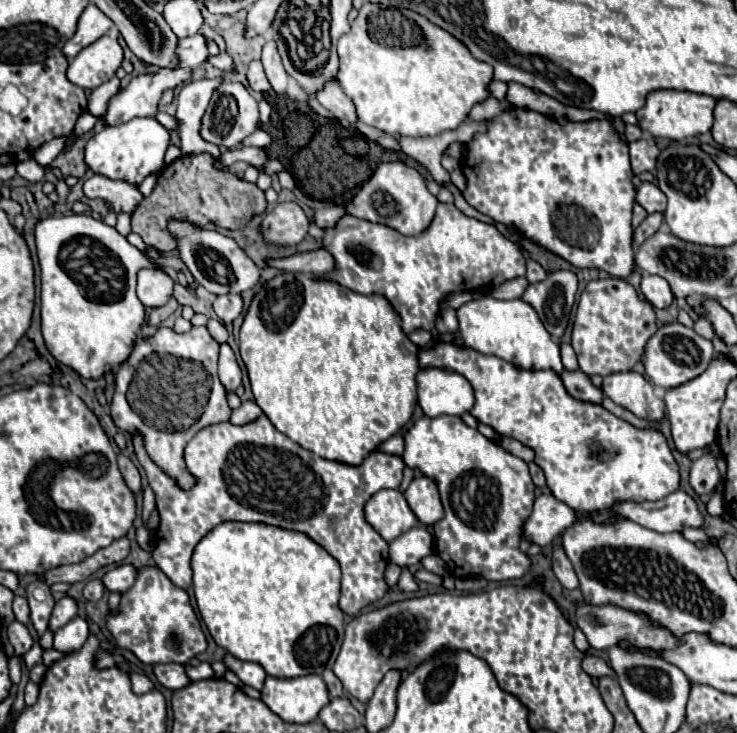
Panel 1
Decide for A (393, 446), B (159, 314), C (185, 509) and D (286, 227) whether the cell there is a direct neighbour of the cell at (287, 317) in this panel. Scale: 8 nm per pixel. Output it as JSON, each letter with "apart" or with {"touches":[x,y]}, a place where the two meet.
{"A":{"touches":[387,439]},"B":"apart","C":{"touches":[312,451]},"D":"apart"}

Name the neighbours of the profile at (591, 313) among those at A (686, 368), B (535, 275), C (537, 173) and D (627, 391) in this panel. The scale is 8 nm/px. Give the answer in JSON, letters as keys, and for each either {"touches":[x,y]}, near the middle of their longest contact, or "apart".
{"A":{"touches":[646,342]},"B":"apart","C":{"touches":[617,277]},"D":{"touches":[616,372]}}

